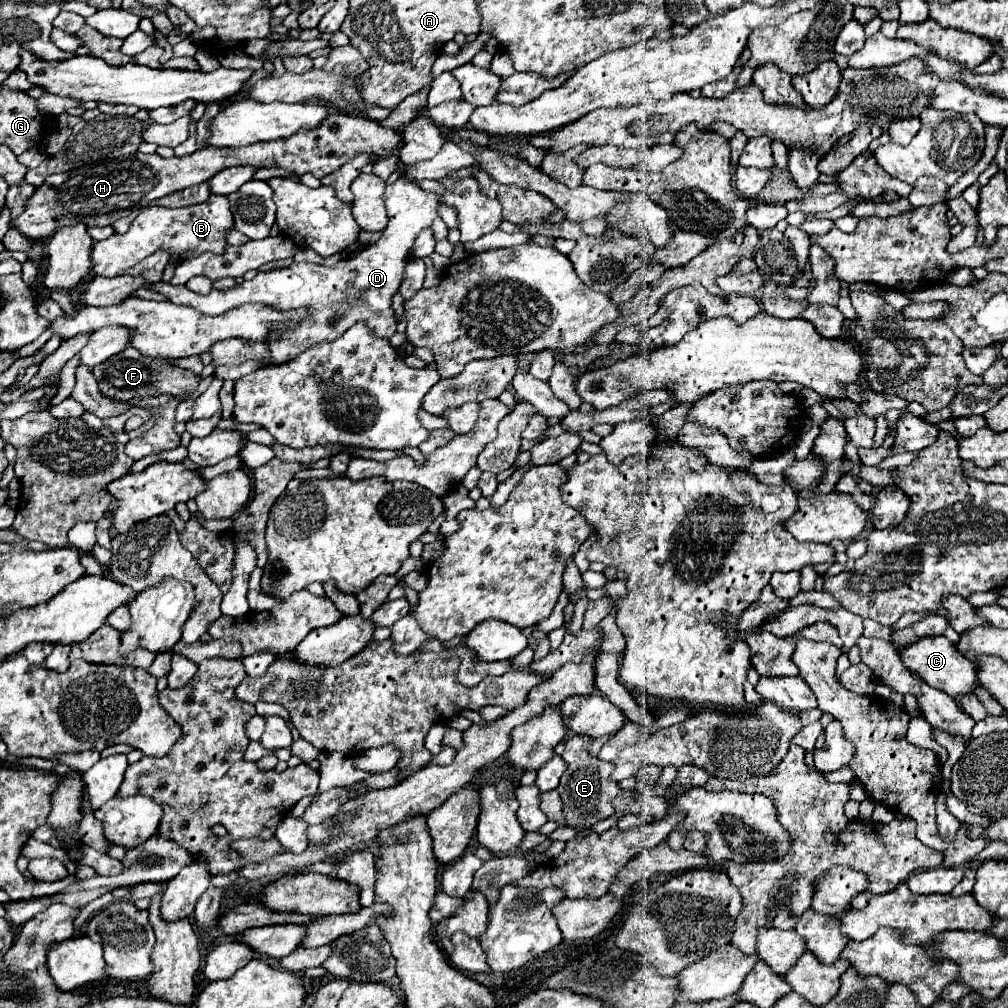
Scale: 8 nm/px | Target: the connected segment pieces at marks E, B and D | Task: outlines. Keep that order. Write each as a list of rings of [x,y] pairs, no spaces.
[[[572,735],[566,739],[566,749],[562,753],[562,759],[568,763],[566,773],[560,779],[558,793],[562,797],[562,813],[564,813],[564,827],[572,829],[590,829],[594,823],[608,819],[614,815],[612,801],[620,795],[618,783],[610,779],[610,773],[614,769],[612,763],[602,761],[598,757],[592,757],[586,747],[590,743],[590,737],[586,735]]]
[[[210,195],[206,203],[194,207],[178,207],[178,209],[164,209],[164,207],[144,207],[138,217],[132,221],[128,233],[118,235],[114,233],[110,239],[94,243],[92,249],[92,273],[102,277],[114,277],[122,271],[134,267],[148,255],[158,249],[168,249],[174,255],[188,253],[188,257],[200,255],[202,251],[222,251],[226,247],[224,233],[232,229],[232,211],[230,201],[220,195]]]
[[[400,177],[396,183],[392,183],[392,185],[386,185],[386,191],[384,191],[384,199],[386,199],[386,209],[388,209],[388,213],[390,213],[390,221],[388,221],[388,227],[384,229],[384,233],[382,233],[382,237],[376,241],[376,243],[372,243],[372,245],[366,245],[366,247],[362,247],[356,255],[352,255],[352,257],[346,257],[346,259],[340,259],[334,267],[326,267],[326,265],[316,265],[316,263],[292,263],[290,267],[284,267],[284,269],[272,269],[272,271],[262,271],[262,273],[258,273],[252,281],[244,281],[244,283],[240,283],[240,285],[234,285],[232,289],[224,289],[224,291],[218,291],[218,289],[212,289],[210,293],[206,293],[206,295],[200,295],[200,293],[194,293],[194,291],[190,291],[190,289],[186,289],[184,285],[170,285],[170,283],[156,283],[154,285],[154,289],[156,291],[160,291],[160,293],[164,293],[172,303],[182,303],[182,305],[192,305],[194,309],[198,309],[198,311],[202,311],[202,313],[206,313],[206,315],[220,315],[220,313],[226,313],[228,309],[232,309],[232,307],[238,307],[238,305],[244,305],[244,303],[262,303],[262,305],[266,305],[266,307],[272,307],[272,309],[276,309],[276,311],[288,311],[288,309],[308,309],[308,317],[306,319],[302,319],[300,323],[296,323],[296,325],[286,325],[286,323],[278,323],[278,329],[272,329],[272,331],[278,331],[278,333],[272,333],[272,337],[270,337],[270,341],[268,341],[268,351],[270,351],[270,363],[272,365],[280,365],[280,363],[286,363],[286,361],[290,361],[290,359],[294,359],[296,355],[300,355],[302,351],[304,351],[304,347],[308,347],[308,345],[312,345],[312,343],[320,343],[322,339],[336,339],[338,335],[342,335],[346,329],[350,329],[356,321],[360,321],[360,319],[366,319],[366,323],[370,323],[370,329],[374,331],[374,335],[382,335],[384,339],[390,339],[394,333],[396,333],[396,315],[394,315],[394,309],[392,309],[392,297],[396,295],[396,291],[400,289],[400,283],[402,283],[402,279],[404,279],[404,269],[406,269],[406,265],[408,265],[408,261],[410,261],[410,257],[412,257],[412,247],[414,247],[414,241],[416,241],[416,237],[418,237],[418,233],[422,231],[422,229],[426,229],[426,227],[432,227],[432,221],[438,217],[438,195],[436,193],[430,193],[430,191],[424,191],[424,189],[420,189],[414,181],[410,181],[410,179],[406,179],[406,177]]]

